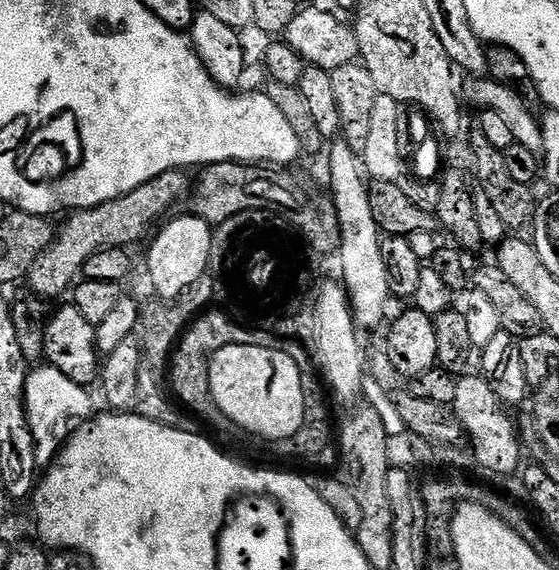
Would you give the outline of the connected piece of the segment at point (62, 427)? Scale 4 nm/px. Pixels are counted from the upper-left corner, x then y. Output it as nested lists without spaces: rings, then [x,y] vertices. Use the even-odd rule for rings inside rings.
[[[38,365],[26,377],[26,420],[34,442],[34,456],[39,468],[45,469],[58,457],[62,444],[70,438],[73,419],[86,421],[91,418],[90,391],[76,385],[76,381],[68,381],[60,369],[49,365]]]

